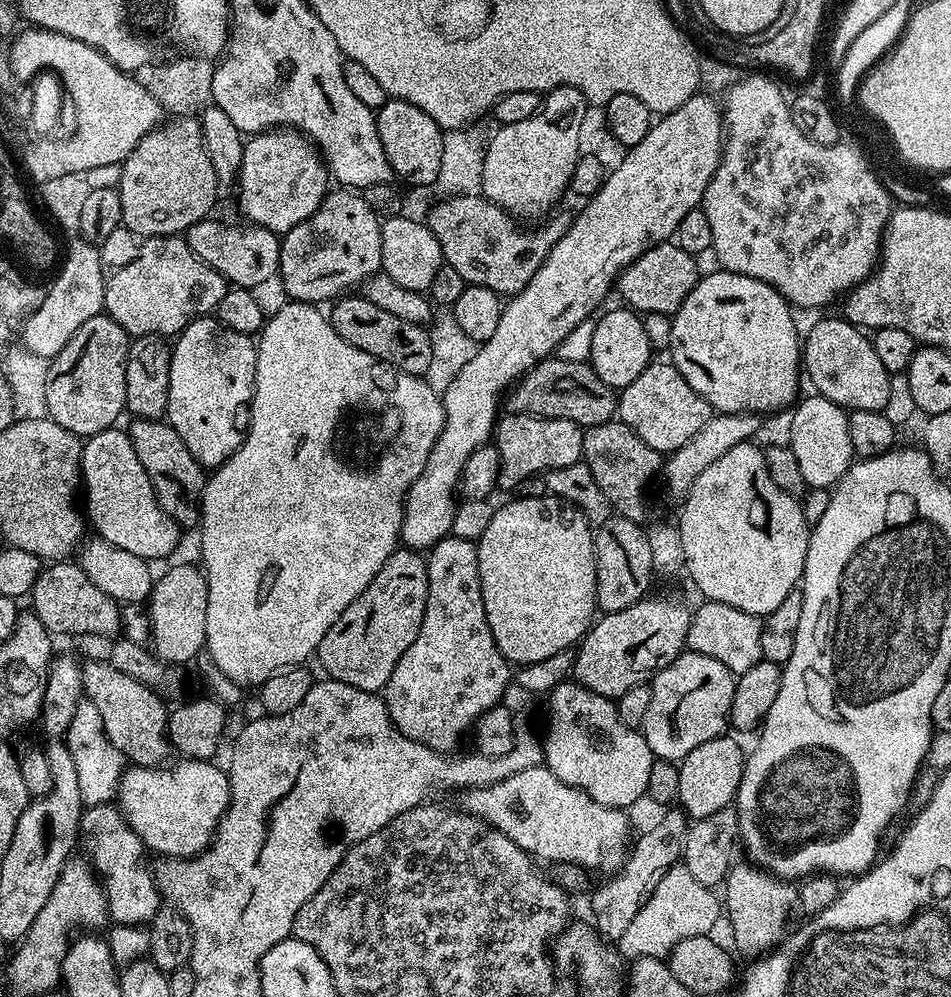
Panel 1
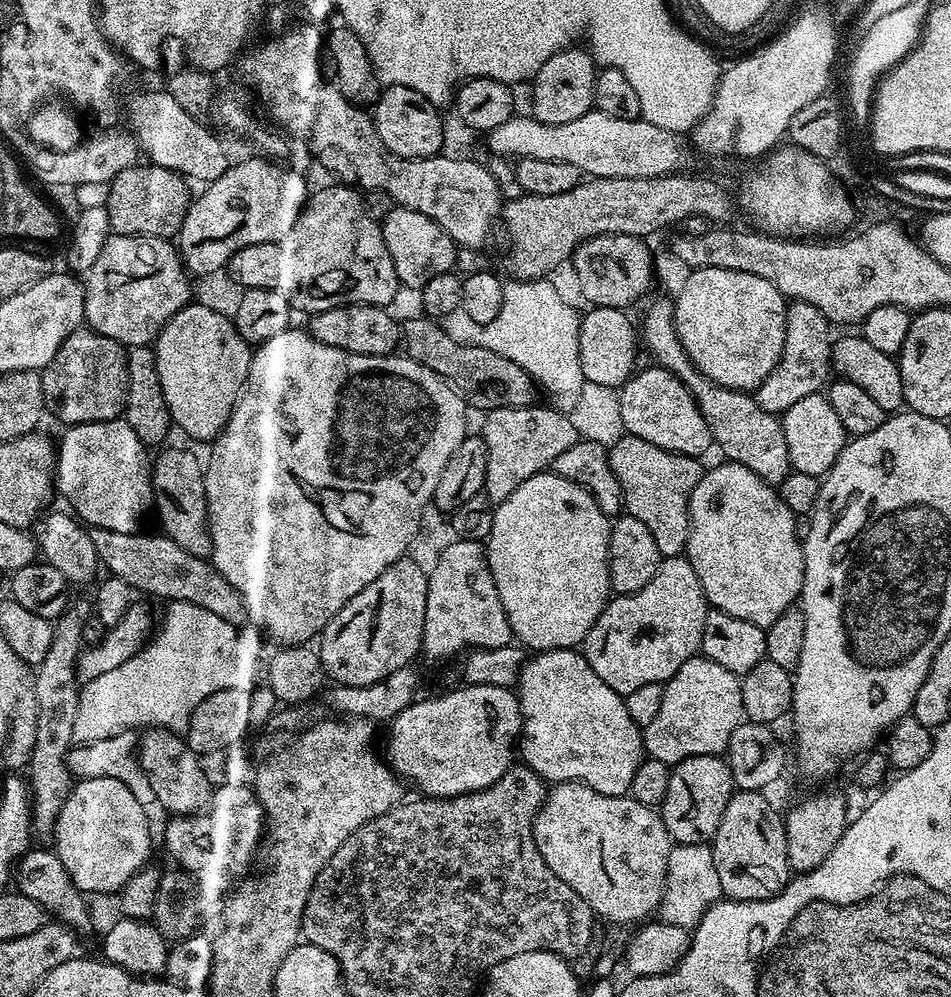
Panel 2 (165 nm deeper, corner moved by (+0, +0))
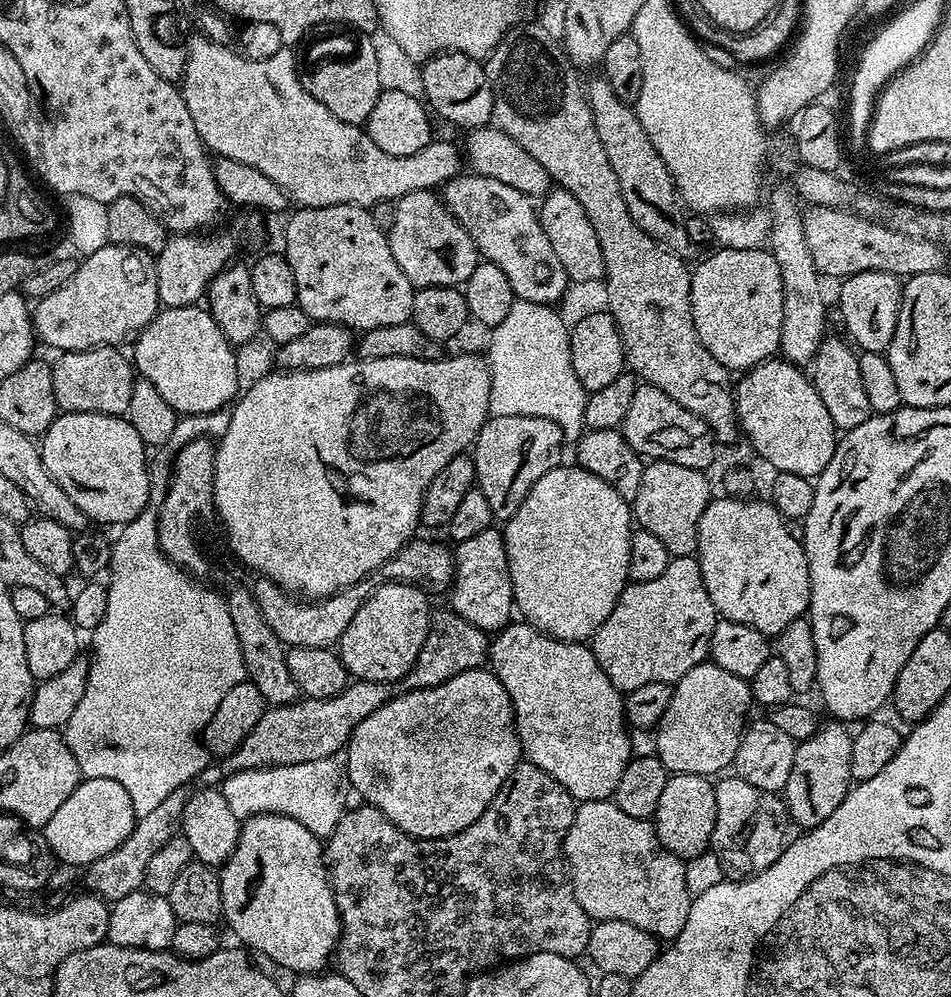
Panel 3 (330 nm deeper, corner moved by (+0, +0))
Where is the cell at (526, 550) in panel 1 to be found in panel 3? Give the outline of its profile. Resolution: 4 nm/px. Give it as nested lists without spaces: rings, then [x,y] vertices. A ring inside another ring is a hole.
[[[579,466],[551,468],[522,498],[522,506],[503,525],[510,582],[514,590],[514,608],[523,623],[555,640],[584,642],[610,618],[610,610],[629,584],[630,542],[634,517],[629,501],[610,482],[602,482],[598,474],[590,474]]]

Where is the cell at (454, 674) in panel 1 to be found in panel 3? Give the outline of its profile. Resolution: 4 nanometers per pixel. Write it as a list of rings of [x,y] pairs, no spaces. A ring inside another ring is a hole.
[[[493,526],[459,541],[454,548],[454,575],[450,585],[450,607],[466,622],[482,631],[495,634],[505,628],[514,616],[514,590],[510,582],[510,570],[506,558],[504,533]]]

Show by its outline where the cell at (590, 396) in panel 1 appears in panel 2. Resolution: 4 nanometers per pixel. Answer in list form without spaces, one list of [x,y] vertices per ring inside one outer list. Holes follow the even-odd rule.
[[[423,314],[412,316],[402,324],[402,348],[414,362],[434,370],[442,379],[447,380],[459,392],[465,404],[473,409],[484,408],[485,413],[496,408],[526,408],[533,403],[538,393],[538,385],[518,362],[494,354],[481,344],[463,344],[454,342],[450,334],[435,319]],[[476,407],[476,408],[475,408]]]

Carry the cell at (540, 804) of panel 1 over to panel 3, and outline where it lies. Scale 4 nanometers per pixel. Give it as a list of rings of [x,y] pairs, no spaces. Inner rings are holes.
[[[611,799],[585,800],[577,803],[574,822],[570,826],[570,830],[564,835],[562,855],[567,871],[570,873],[572,889],[576,891],[578,906],[582,906],[582,910],[586,910],[586,914],[591,916],[593,921],[617,920],[618,922],[630,922],[630,926],[638,926],[638,930],[646,930],[661,942],[671,942],[676,939],[678,934],[682,934],[682,930],[686,926],[686,914],[690,914],[690,906],[692,905],[693,898],[693,895],[688,892],[686,884],[686,864],[679,856],[676,856],[672,852],[667,852],[664,849],[662,842],[656,837],[656,825],[652,820],[630,818],[630,814],[626,814]]]

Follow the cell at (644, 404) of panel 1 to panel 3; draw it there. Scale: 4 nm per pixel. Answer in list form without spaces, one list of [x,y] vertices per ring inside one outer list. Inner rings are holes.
[[[641,383],[634,391],[634,398],[622,423],[622,431],[626,442],[630,442],[630,446],[641,457],[678,462],[678,466],[707,470],[717,449],[706,422],[690,414],[690,410],[678,406],[670,394],[662,394],[662,390],[652,384]]]

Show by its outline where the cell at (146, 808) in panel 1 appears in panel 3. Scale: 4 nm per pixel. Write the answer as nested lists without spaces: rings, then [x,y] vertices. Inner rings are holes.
[[[269,812],[247,817],[240,825],[236,849],[218,875],[223,923],[232,927],[245,949],[261,952],[295,974],[316,974],[329,967],[340,940],[340,915],[328,882],[321,837],[294,818]]]

